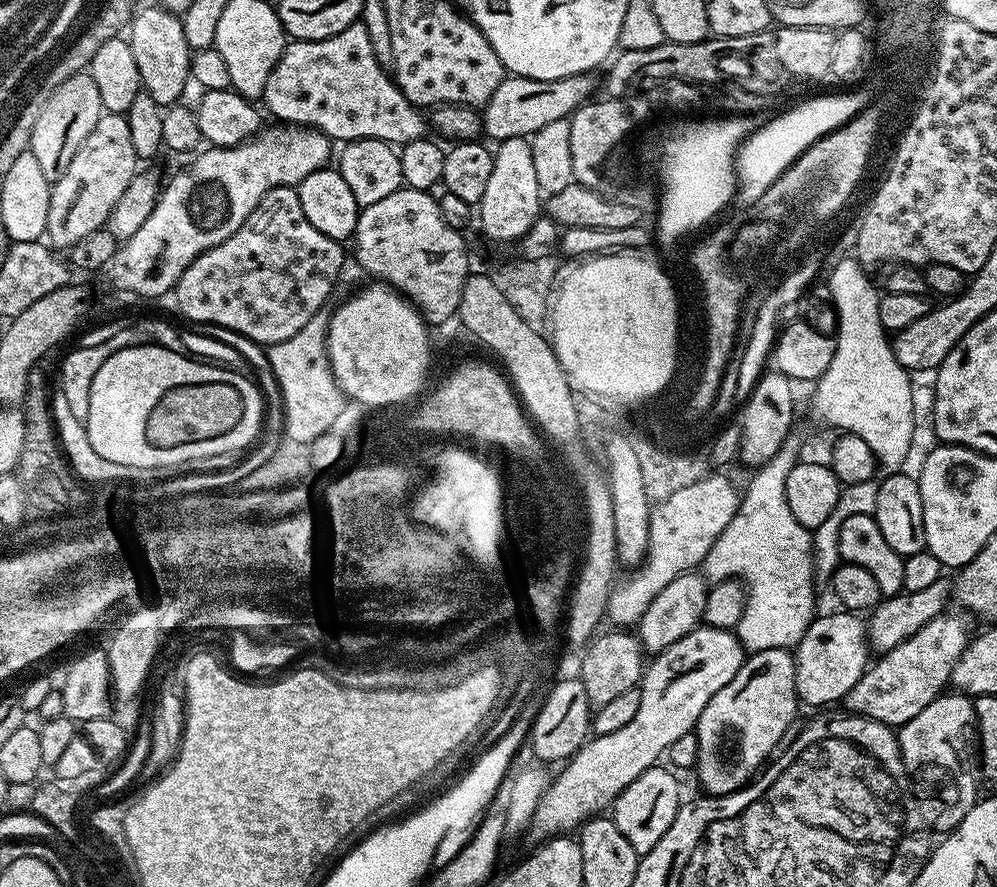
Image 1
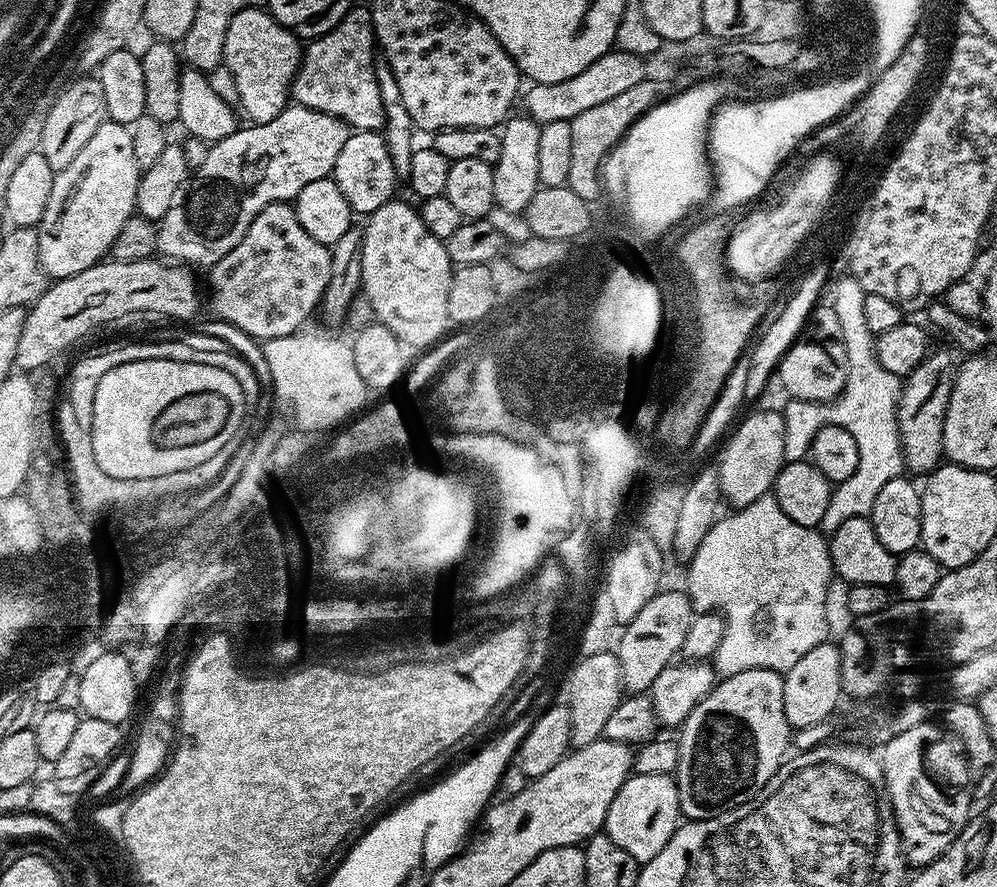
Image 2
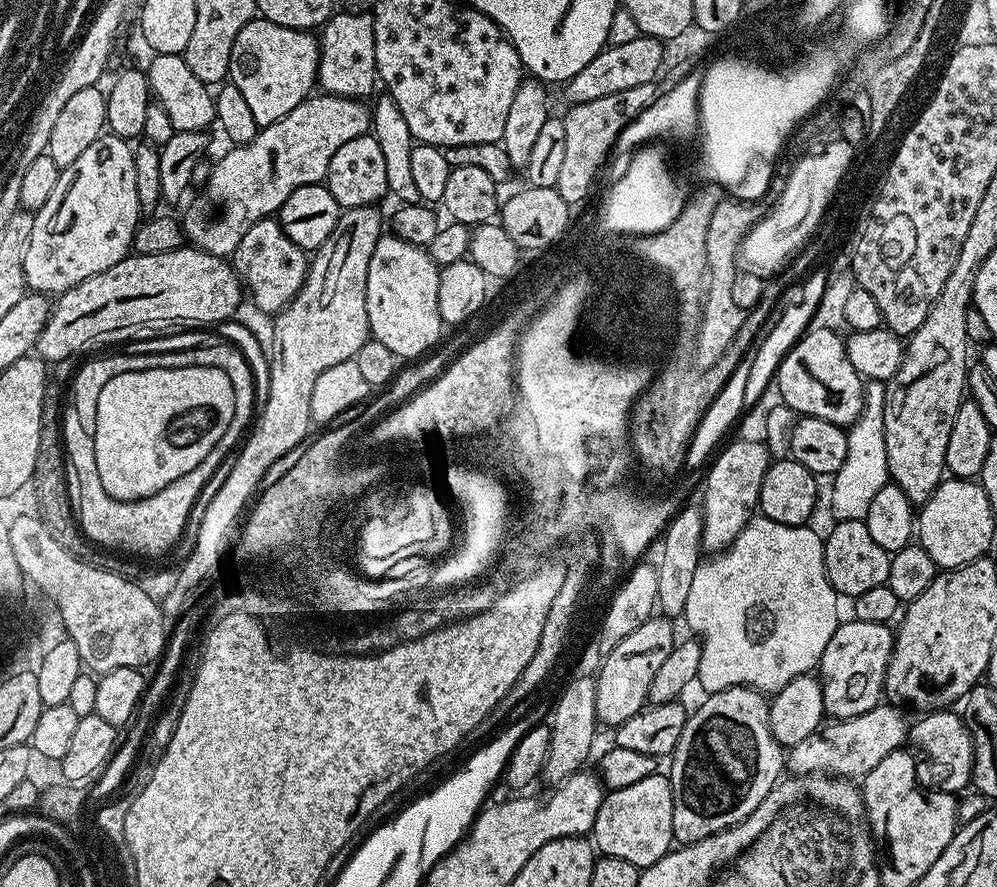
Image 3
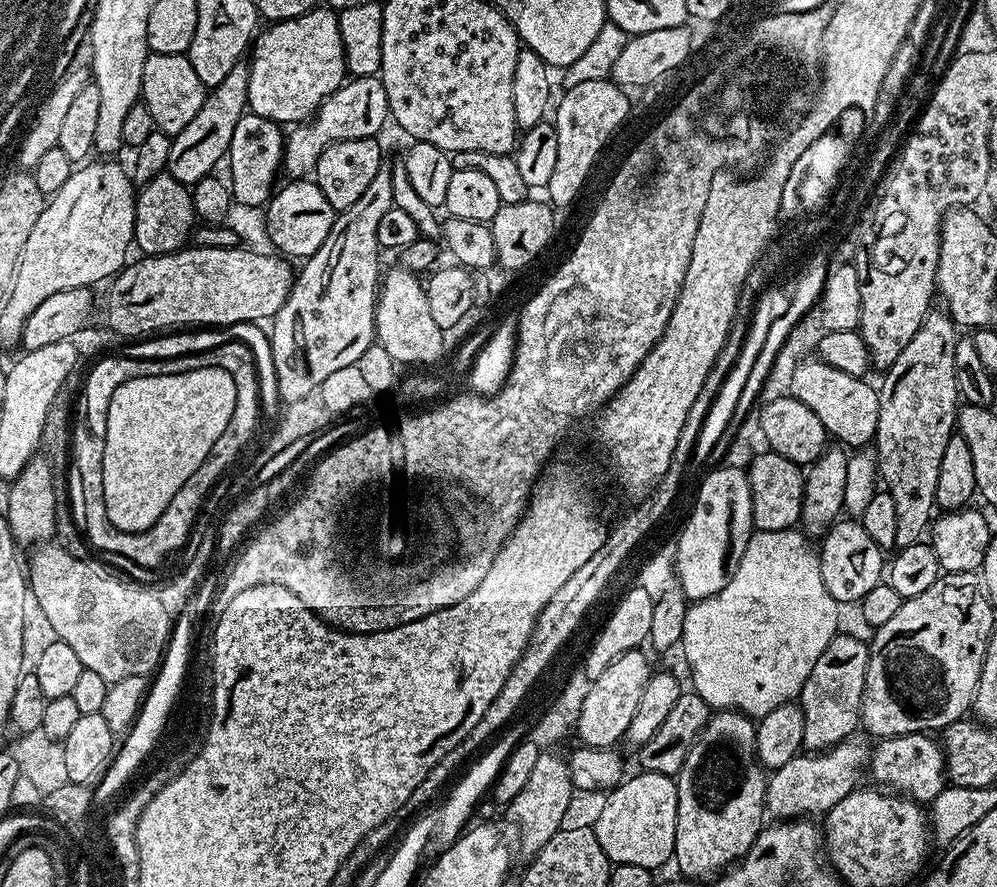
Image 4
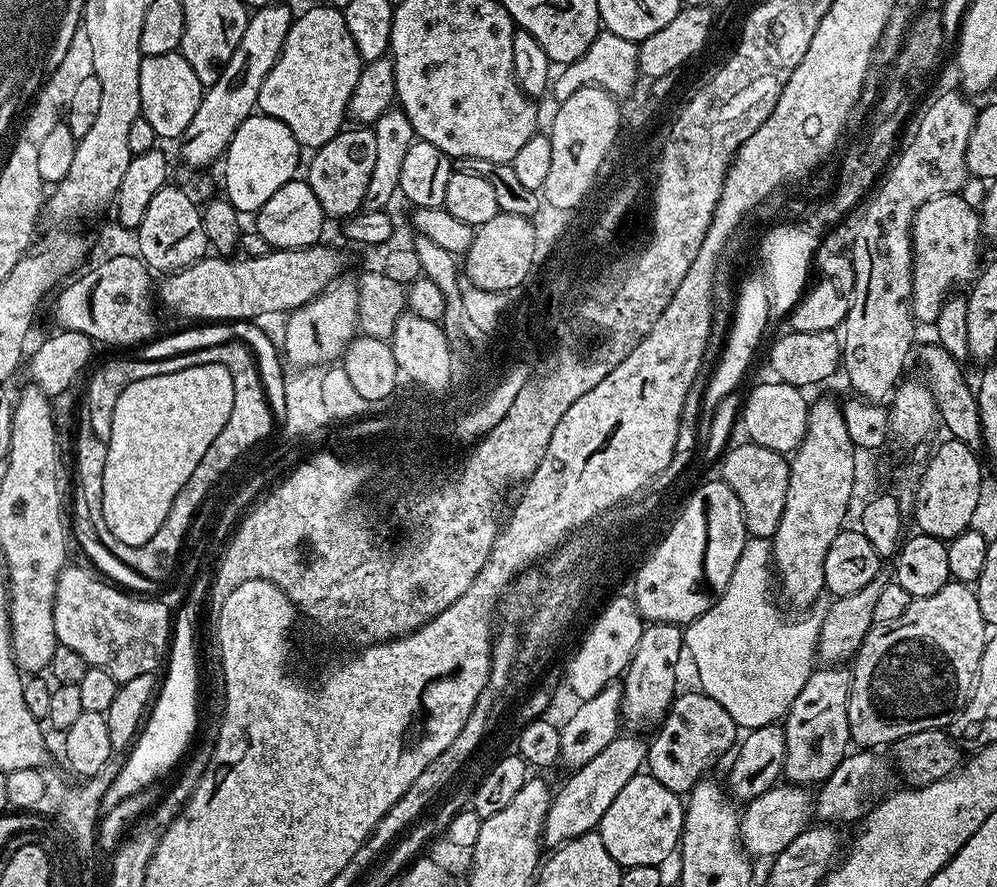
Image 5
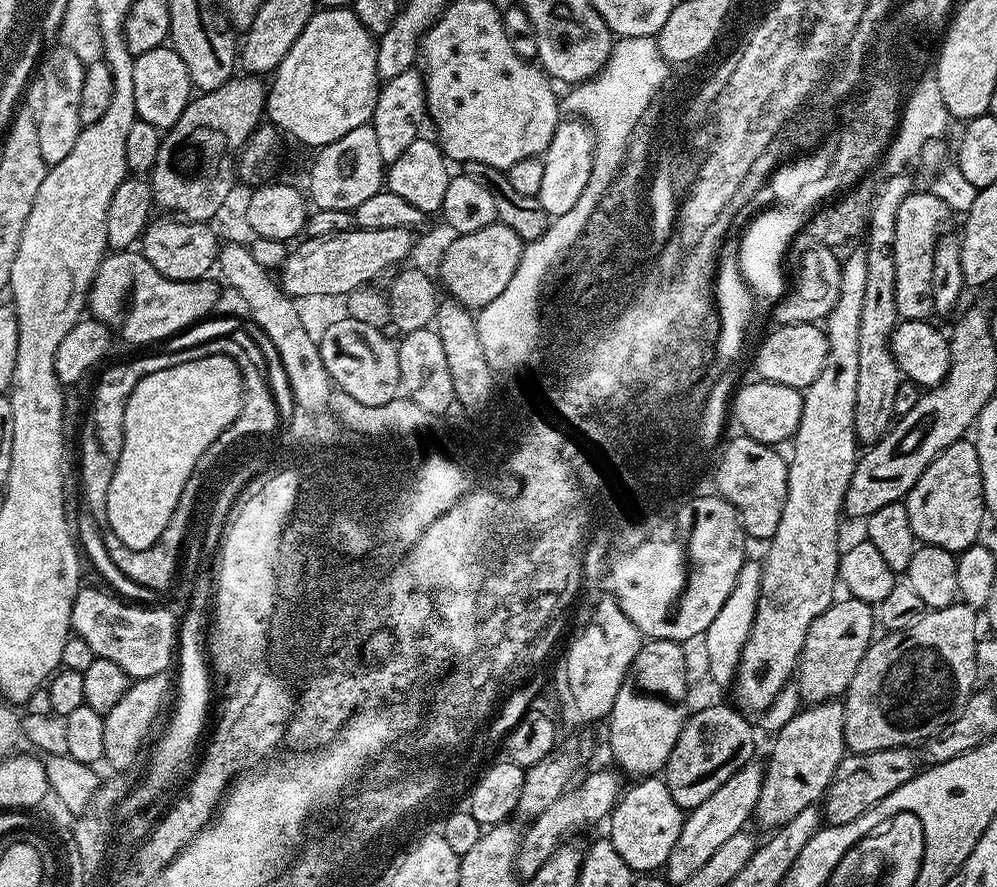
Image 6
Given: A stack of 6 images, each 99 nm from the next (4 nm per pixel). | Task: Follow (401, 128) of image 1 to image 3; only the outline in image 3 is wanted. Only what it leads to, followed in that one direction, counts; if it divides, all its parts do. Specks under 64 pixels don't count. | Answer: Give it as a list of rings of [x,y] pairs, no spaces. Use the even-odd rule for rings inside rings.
[[[368,10],[366,12],[335,11],[322,25],[318,39],[321,50],[319,87],[325,93],[334,96],[368,98],[370,95],[369,97],[371,97],[373,95],[372,87],[377,87],[378,84],[376,59],[374,58],[372,12]]]

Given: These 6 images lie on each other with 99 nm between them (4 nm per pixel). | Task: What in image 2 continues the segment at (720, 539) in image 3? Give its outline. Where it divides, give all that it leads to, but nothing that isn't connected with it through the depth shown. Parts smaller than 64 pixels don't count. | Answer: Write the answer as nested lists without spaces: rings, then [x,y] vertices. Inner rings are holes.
[[[753,410],[740,425],[735,425],[736,433],[728,440],[724,453],[720,456],[720,491],[733,509],[750,506],[758,498],[773,491],[780,469],[784,467],[784,435],[782,411],[766,412]]]

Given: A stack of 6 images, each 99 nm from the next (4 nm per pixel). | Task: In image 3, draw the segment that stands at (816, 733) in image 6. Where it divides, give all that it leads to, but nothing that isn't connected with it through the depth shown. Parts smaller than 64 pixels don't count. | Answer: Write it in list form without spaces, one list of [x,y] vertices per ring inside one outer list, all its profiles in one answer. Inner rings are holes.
[[[848,618],[836,627],[818,665],[824,710],[832,720],[866,714],[866,710],[874,710],[881,703],[893,639],[894,632],[888,624]]]

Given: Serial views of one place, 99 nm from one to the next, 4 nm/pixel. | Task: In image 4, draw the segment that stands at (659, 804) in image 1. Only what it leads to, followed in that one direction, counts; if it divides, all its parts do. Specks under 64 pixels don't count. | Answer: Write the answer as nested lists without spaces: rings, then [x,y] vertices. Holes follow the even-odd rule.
[[[640,770],[637,776],[629,775],[623,784],[607,793],[604,805],[596,816],[594,827],[598,846],[608,855],[613,865],[629,864],[630,866],[646,866],[659,870],[664,863],[673,859],[676,850],[676,823],[678,822],[678,794],[673,777],[663,776],[657,772]]]

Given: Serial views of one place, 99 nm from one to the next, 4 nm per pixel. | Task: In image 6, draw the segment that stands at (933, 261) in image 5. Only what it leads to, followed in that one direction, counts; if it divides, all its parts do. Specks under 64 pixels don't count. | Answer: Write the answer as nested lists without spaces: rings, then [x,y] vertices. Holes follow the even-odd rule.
[[[914,190],[898,206],[892,253],[896,267],[896,314],[900,320],[928,320],[933,315],[931,271],[936,241],[948,218],[947,205],[931,190]]]

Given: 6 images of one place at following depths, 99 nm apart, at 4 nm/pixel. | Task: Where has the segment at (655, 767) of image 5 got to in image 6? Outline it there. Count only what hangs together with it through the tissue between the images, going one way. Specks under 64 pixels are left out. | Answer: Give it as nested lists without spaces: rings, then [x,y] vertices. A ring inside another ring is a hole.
[[[721,702],[692,712],[685,719],[674,748],[670,750],[670,756],[664,763],[663,782],[681,810],[702,806],[702,802],[706,802],[706,798],[710,798],[710,794],[714,794],[714,790],[722,786],[722,782],[729,780],[743,764],[753,759],[752,751],[756,744],[752,741],[749,717],[729,704]]]

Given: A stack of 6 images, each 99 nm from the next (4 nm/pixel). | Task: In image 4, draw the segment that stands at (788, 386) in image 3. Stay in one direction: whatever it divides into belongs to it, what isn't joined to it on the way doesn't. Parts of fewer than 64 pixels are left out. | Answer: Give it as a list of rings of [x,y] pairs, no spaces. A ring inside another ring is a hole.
[[[808,358],[797,363],[789,393],[814,410],[825,431],[835,441],[858,450],[875,439],[880,417],[879,393],[868,388],[866,383],[863,377],[843,374],[818,358]]]

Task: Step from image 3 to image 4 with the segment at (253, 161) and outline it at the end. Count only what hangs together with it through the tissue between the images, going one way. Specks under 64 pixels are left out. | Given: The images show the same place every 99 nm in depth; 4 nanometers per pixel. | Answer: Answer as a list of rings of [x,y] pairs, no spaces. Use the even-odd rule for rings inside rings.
[[[379,75],[375,76],[358,76],[349,79],[340,85],[334,94],[330,94],[320,104],[319,110],[311,120],[295,125],[287,133],[284,141],[284,163],[282,165],[285,173],[289,172],[289,177],[304,178],[315,169],[318,158],[326,146],[334,142],[346,142],[347,140],[371,140],[379,137],[379,132],[383,130],[384,123],[389,123],[390,113],[388,111],[388,99],[386,98],[386,86],[382,86]]]

